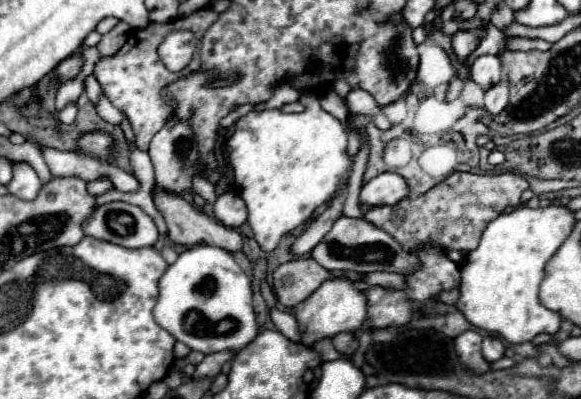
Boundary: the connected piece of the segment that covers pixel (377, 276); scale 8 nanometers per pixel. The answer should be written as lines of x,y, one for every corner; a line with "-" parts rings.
373,271
373,273
365,273
363,281
367,285
383,285
383,287
395,287
401,289
405,287
405,279
397,273
387,273
387,271

